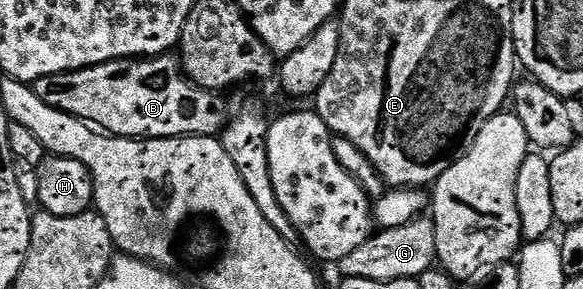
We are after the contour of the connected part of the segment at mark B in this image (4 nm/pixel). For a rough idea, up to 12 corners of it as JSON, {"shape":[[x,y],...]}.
{"shape":[[170,52],[44,76],[115,138],[218,136],[222,99]]}

